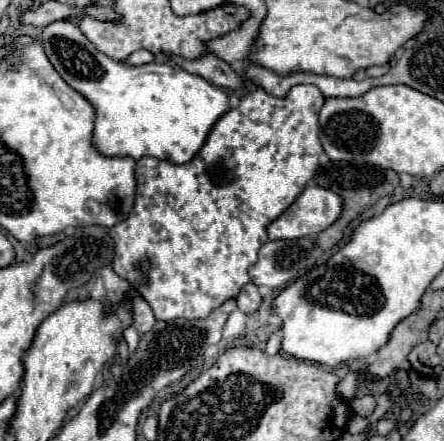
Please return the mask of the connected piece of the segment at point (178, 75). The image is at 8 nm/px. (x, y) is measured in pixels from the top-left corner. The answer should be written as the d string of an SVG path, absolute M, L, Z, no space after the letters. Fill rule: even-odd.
M71 20L49 24L41 42L61 78L93 104L97 112L93 144L105 156L131 156L135 160L153 156L185 164L197 156L213 124L229 110L229 96L223 88L169 64L125 66L101 54Z

